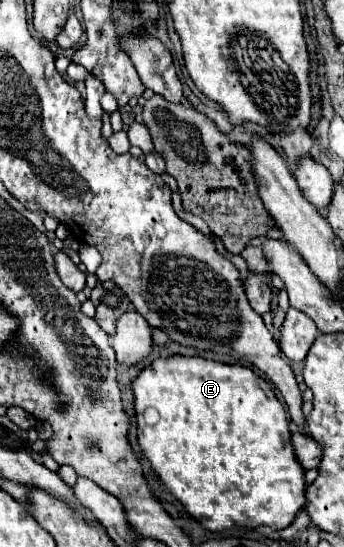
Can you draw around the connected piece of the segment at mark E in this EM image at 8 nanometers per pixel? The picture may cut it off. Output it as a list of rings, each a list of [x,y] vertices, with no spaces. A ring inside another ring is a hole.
[[[173,355],[167,359],[157,359],[157,361],[153,361],[151,367],[143,369],[133,383],[133,391],[135,391],[135,409],[137,409],[137,439],[139,439],[143,453],[151,461],[159,479],[163,481],[163,485],[181,501],[181,505],[203,527],[207,527],[209,531],[225,531],[225,529],[231,529],[231,525],[241,525],[241,527],[249,527],[249,529],[255,529],[261,525],[267,525],[271,529],[285,529],[293,523],[297,511],[307,503],[305,471],[299,467],[299,461],[295,459],[295,451],[291,447],[291,431],[289,431],[287,411],[279,403],[271,385],[265,379],[261,379],[251,369],[241,367],[241,365],[225,365],[225,363],[217,363],[217,361],[209,361],[209,359],[201,359],[201,357]]]

